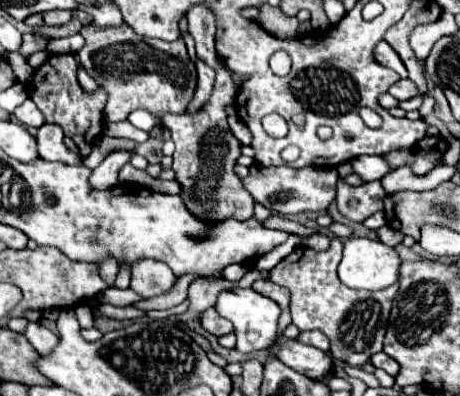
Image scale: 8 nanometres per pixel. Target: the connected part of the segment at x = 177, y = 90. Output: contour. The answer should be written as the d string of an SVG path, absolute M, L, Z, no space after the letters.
M127 23L109 29L85 25L81 35L85 37L85 47L79 49L79 61L99 87L107 91L107 103L103 109L105 121L123 121L131 111L145 109L157 117L157 125L149 131L149 135L161 137L163 115L181 115L187 111L187 105L195 95L197 71L195 63L187 55L183 39L167 43L163 39L135 35Z

